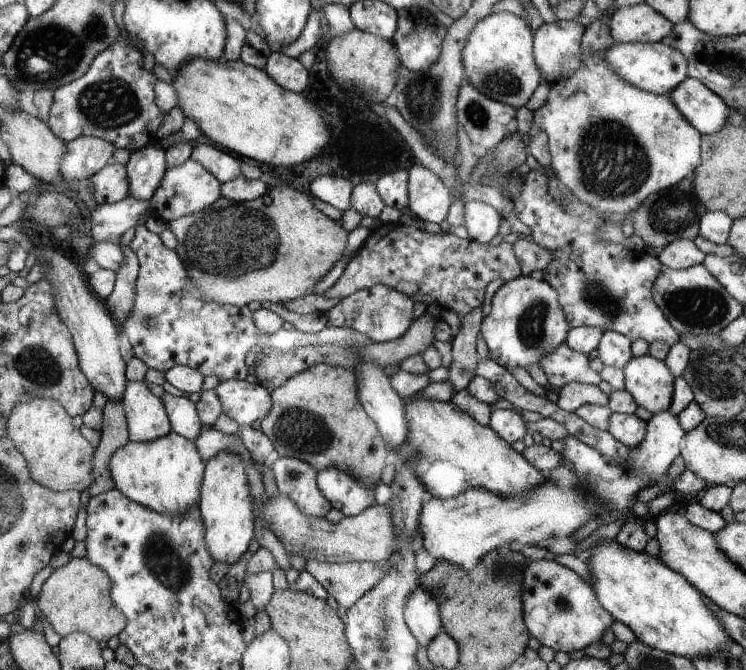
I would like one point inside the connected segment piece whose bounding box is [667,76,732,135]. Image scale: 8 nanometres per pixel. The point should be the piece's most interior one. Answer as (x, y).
(709, 112)

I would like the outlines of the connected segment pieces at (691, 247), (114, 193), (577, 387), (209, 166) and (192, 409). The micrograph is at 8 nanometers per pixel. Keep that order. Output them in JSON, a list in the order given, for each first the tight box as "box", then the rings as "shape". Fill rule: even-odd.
[{"box":[658,239,706,270],"shape":[[[678,239],[662,248],[658,257],[663,266],[680,270],[702,264],[706,254],[694,244],[693,240]]]},{"box":[89,162,130,204],"shape":[[[112,162],[89,178],[96,204],[112,204],[130,197],[126,166]]]},{"box":[556,382,608,412],"shape":[[[579,382],[566,384],[556,391],[556,404],[565,411],[574,412],[582,405],[607,406],[608,395],[600,390],[599,385],[587,385]]]},{"box":[191,144,244,184],"shape":[[[196,144],[192,149],[191,158],[198,164],[202,164],[221,184],[243,176],[241,164],[244,162],[241,161],[241,158],[217,145]]]},{"box":[162,388,203,440],"shape":[[[169,388],[162,394],[162,401],[167,406],[171,432],[188,440],[196,440],[203,424],[200,422],[199,411],[195,403],[186,396],[177,397]]]}]

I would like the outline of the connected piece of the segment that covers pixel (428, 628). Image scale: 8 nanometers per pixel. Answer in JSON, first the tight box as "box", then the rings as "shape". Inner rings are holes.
{"box":[404,586,443,646],"shape":[[[421,586],[412,592],[404,611],[412,634],[422,646],[428,646],[443,630],[440,608],[436,600]]]}

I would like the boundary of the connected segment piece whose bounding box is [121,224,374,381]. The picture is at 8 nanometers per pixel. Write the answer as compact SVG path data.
M146 225L135 227L133 240L129 243L130 248L136 252L139 260L138 278L136 278L136 294L134 294L134 308L126 322L122 324L126 335L132 345L134 357L139 358L148 366L160 372L170 371L172 367L184 365L193 368L202 376L215 375L220 381L244 380L248 376L248 366L246 358L250 352L260 354L264 348L280 350L280 352L290 352L292 348L305 347L308 345L337 345L340 347L359 347L373 344L368 336L364 336L352 327L329 326L324 330L309 333L298 330L290 330L283 326L277 332L268 334L260 332L252 320L252 312L249 307L226 306L226 304L216 304L202 300L196 294L196 286L192 284L192 276L188 274L188 268L184 266L184 260L175 249L168 249L164 246L160 236L151 232Z

